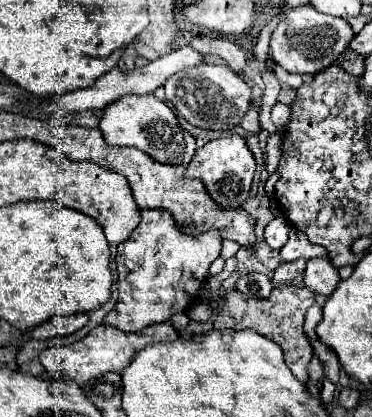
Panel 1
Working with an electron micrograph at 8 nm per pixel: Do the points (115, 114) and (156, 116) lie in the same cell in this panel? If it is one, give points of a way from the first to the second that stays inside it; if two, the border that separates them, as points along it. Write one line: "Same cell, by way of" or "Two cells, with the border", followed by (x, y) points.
Same cell, by way of (136, 115)

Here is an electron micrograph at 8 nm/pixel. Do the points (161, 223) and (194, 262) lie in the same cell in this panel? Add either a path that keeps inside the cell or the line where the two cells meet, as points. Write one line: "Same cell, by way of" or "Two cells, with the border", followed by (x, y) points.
Same cell, by way of (175, 246)

